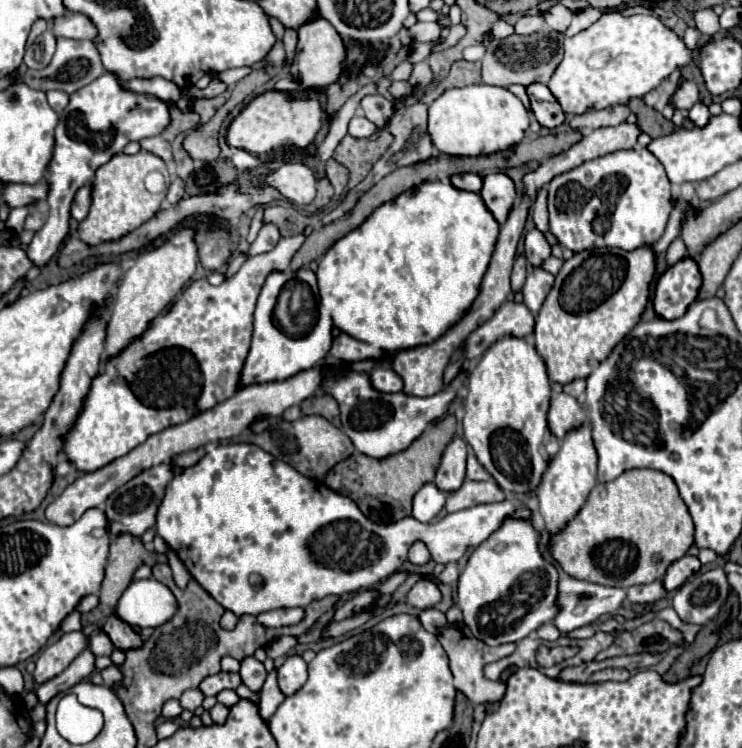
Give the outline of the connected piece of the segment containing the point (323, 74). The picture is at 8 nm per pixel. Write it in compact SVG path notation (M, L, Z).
M316 16L312 22L304 24L298 30L298 48L296 50L298 52L290 66L290 74L292 74L292 80L296 80L304 90L320 90L322 92L340 78L342 66L346 60L346 48L344 48L340 34L322 16Z

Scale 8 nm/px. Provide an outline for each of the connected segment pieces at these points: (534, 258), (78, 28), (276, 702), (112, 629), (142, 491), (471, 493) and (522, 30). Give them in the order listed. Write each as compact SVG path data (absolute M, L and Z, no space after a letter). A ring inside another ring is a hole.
M536 228L526 234L524 246L526 246L526 260L534 268L542 266L542 262L550 256L550 244L546 242L544 234L540 230L536 230Z
M72 12L70 16L56 18L52 22L52 32L56 38L64 36L64 38L74 38L74 40L82 40L82 38L94 40L98 36L92 20L88 20L88 16L84 16L80 12Z
M272 670L272 672L268 674L268 680L266 680L264 688L262 688L260 716L262 716L264 720L268 720L268 718L276 712L276 708L284 702L284 698L286 698L286 696L280 692L278 682L276 682L276 670Z
M112 614L102 630L108 634L108 638L112 640L112 644L120 650L132 650L132 648L140 648L142 644L142 638L140 634L130 626L130 624L124 624L124 620L120 620L116 614Z
M160 464L152 466L144 472L140 472L136 478L132 478L128 484L120 486L108 500L104 502L104 512L110 522L110 534L118 536L122 532L130 532L134 536L142 536L148 528L156 524L156 512L160 508L160 500L164 498L164 490L170 484L174 476L174 466L172 464Z
M464 480L464 484L446 496L446 510L448 512L458 512L464 508L472 508L478 504L492 504L506 500L506 494L498 490L498 484L494 480L486 482L474 482L474 480Z
M522 16L516 24L514 24L514 32L520 36L530 36L532 32L538 32L544 26L544 18L542 16Z

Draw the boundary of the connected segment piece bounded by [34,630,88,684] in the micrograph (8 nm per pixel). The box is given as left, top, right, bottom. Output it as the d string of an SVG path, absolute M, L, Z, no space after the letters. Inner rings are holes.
M66 632L60 636L58 642L48 646L40 658L36 660L34 680L38 684L44 684L46 680L58 676L62 670L68 668L68 664L88 648L88 636L84 632Z

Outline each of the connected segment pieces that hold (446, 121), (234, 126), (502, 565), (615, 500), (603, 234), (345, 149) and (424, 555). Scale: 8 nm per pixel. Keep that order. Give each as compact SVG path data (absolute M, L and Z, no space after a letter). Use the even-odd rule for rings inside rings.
M472 84L446 90L428 108L428 134L442 154L450 156L484 156L504 152L522 142L530 126L528 110L506 88Z
M264 92L256 96L230 124L228 128L228 144L236 148L244 148L254 156L270 156L282 150L306 150L312 146L318 128L322 126L325 113L318 100L292 100L290 94L284 92Z
M508 516L508 520L470 554L460 572L456 592L458 606L462 608L464 624L484 644L500 646L518 642L556 616L558 570L544 560L538 544L540 532L534 528L532 516L528 520Z
M644 468L626 470L612 482L596 484L576 518L550 540L554 558L570 576L630 588L664 578L668 566L694 544L694 524L676 482L664 472ZM652 554L662 556L658 566L650 562Z
M644 146L588 160L582 166L554 176L548 184L550 232L560 246L572 252L602 246L622 250L650 246L664 234L670 210L670 180L660 160Z
M386 128L376 130L376 134L364 140L346 134L334 152L334 160L338 160L346 168L358 168L358 182L360 182L390 144L392 144L392 134Z
M414 542L414 544L410 546L408 560L410 560L412 564L416 564L416 566L422 566L422 564L430 562L430 552L428 552L428 548L426 548L422 542Z

